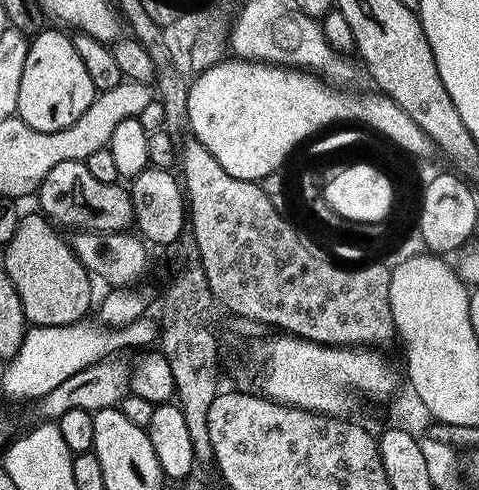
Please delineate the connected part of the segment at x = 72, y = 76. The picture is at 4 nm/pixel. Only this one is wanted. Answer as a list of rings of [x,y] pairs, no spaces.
[[[57,27],[48,28],[39,31],[29,41],[23,77],[20,80],[17,115],[36,130],[59,132],[64,130],[64,126],[72,126],[72,122],[76,122],[76,118],[88,110],[96,93],[80,54],[76,54],[73,39]]]

